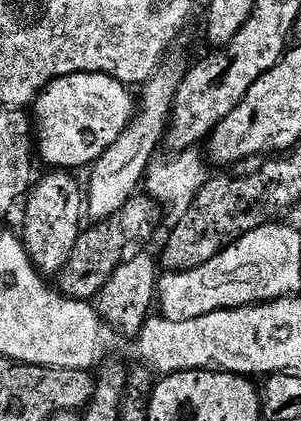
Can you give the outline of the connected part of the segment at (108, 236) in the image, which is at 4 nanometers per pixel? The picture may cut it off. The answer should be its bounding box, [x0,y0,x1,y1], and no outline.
[56,192,164,301]

